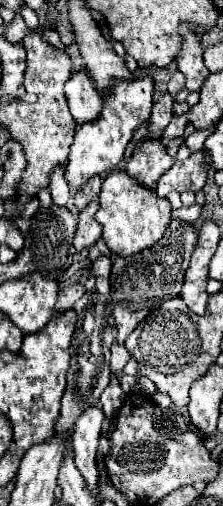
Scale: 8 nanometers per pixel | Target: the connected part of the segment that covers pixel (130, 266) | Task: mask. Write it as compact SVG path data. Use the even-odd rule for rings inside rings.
M172 218L166 226L164 236L158 240L156 246L146 248L134 256L114 256L112 272L110 272L110 286L112 286L112 304L114 304L114 320L118 330L118 342L122 344L124 338L136 328L144 316L156 306L160 306L164 300L174 298L180 294L184 284L184 274L188 270L190 254L196 246L198 230L192 222Z

